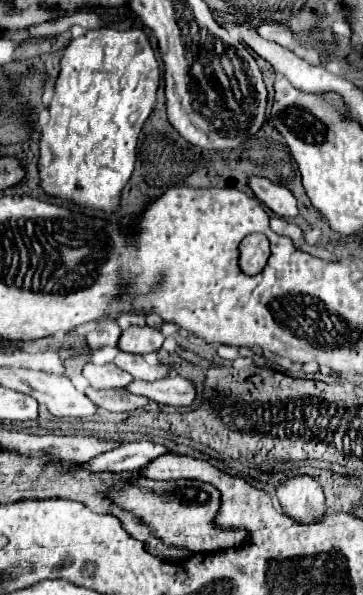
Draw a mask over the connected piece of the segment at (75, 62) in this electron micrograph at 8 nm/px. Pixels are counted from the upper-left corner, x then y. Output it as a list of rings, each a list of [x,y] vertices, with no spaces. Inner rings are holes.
[[[102,28],[72,38],[60,62],[60,76],[50,102],[50,120],[40,128],[42,138],[38,174],[42,192],[54,198],[70,200],[78,208],[90,208],[108,214],[116,212],[120,208],[122,190],[134,170],[140,130],[156,104],[160,80],[162,62],[154,56],[154,50],[142,28]]]

